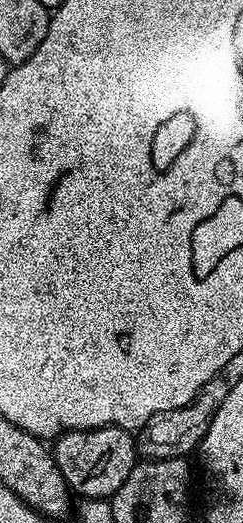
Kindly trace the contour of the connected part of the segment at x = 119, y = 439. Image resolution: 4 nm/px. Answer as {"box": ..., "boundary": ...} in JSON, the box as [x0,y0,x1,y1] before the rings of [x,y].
{"box":[51,428,139,501],"boundary":[[[92,428],[91,430],[75,430],[64,432],[62,436],[52,441],[51,451],[55,462],[59,466],[59,474],[67,482],[70,493],[81,495],[85,500],[108,501],[127,482],[127,474],[139,463],[139,444],[134,433],[127,428]]]}

